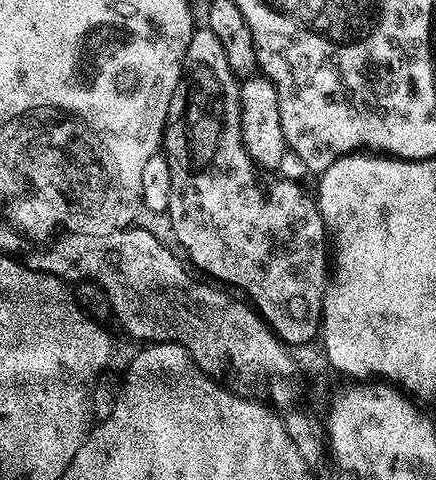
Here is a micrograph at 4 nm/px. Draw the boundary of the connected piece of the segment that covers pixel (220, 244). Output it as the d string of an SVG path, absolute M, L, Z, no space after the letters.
M207 27L194 28L191 43L187 43L179 97L185 100L185 106L169 118L163 152L171 167L168 213L184 256L211 273L214 280L238 285L257 303L255 309L261 320L286 346L300 347L312 342L321 331L321 304L331 272L325 224L310 194L308 197L297 189L285 189L277 201L268 201L264 191L254 187L258 170L241 138L241 87L227 63L227 55L223 55L219 35Z

